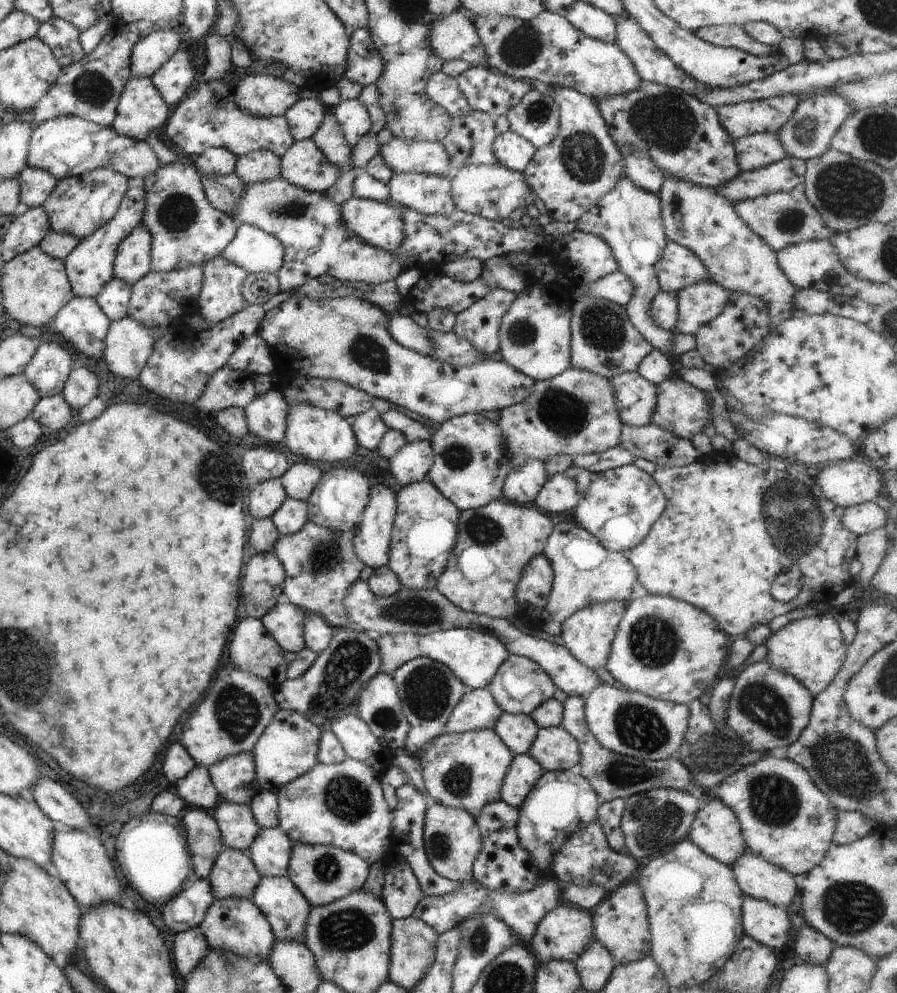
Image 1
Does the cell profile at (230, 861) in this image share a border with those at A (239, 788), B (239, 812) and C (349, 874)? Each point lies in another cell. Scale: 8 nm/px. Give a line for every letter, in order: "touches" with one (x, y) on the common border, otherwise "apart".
A: apart
B: touches (235, 849)
C: apart

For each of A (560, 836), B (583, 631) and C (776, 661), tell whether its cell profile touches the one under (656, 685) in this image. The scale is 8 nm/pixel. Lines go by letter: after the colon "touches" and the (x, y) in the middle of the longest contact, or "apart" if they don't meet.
A: apart
B: touches (613, 636)
C: apart

